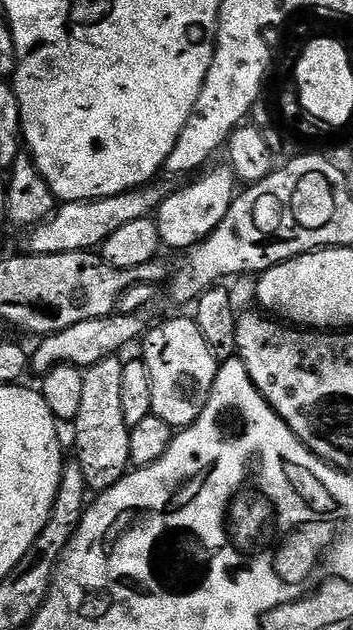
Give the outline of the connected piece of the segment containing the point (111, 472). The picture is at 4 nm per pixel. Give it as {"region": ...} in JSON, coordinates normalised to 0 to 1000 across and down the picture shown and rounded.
{"region":[[[312,565],[244,586],[235,594],[241,613],[229,624],[229,651],[218,651],[218,663],[207,670],[207,679],[212,679],[212,717],[207,717],[207,724],[224,732],[229,752],[241,752],[249,776],[269,784],[314,775],[346,756],[357,756],[371,735],[365,727],[365,689],[371,683],[354,676],[343,657],[343,587],[348,581],[351,573],[337,565]]]}

